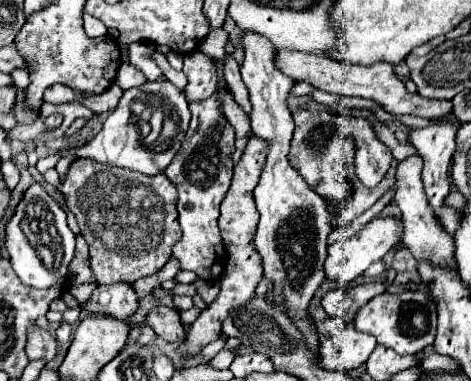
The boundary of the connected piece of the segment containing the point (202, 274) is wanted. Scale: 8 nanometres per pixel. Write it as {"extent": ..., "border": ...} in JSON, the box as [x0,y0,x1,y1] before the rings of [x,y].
{"extent":[164,98,234,280],"border":[[[214,98],[204,102],[190,104],[192,120],[182,142],[180,152],[164,170],[170,182],[176,184],[178,190],[178,214],[182,226],[182,240],[174,246],[174,258],[180,260],[182,270],[194,272],[202,280],[218,280],[226,266],[226,250],[218,230],[220,204],[228,192],[232,182],[234,162],[230,156],[234,154],[234,128],[228,124],[224,114],[220,112],[220,100]]]}

